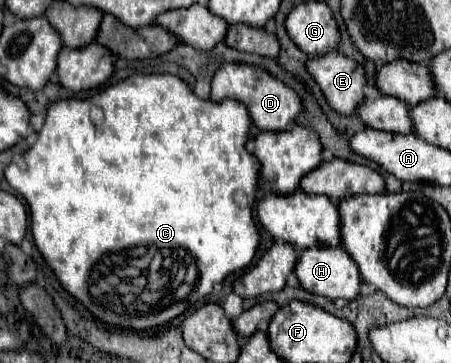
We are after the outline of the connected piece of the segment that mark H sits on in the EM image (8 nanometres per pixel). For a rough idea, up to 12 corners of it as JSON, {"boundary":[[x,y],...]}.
{"boundary":[[306,249],[294,273],[304,291],[354,299],[362,281],[342,249]]}

